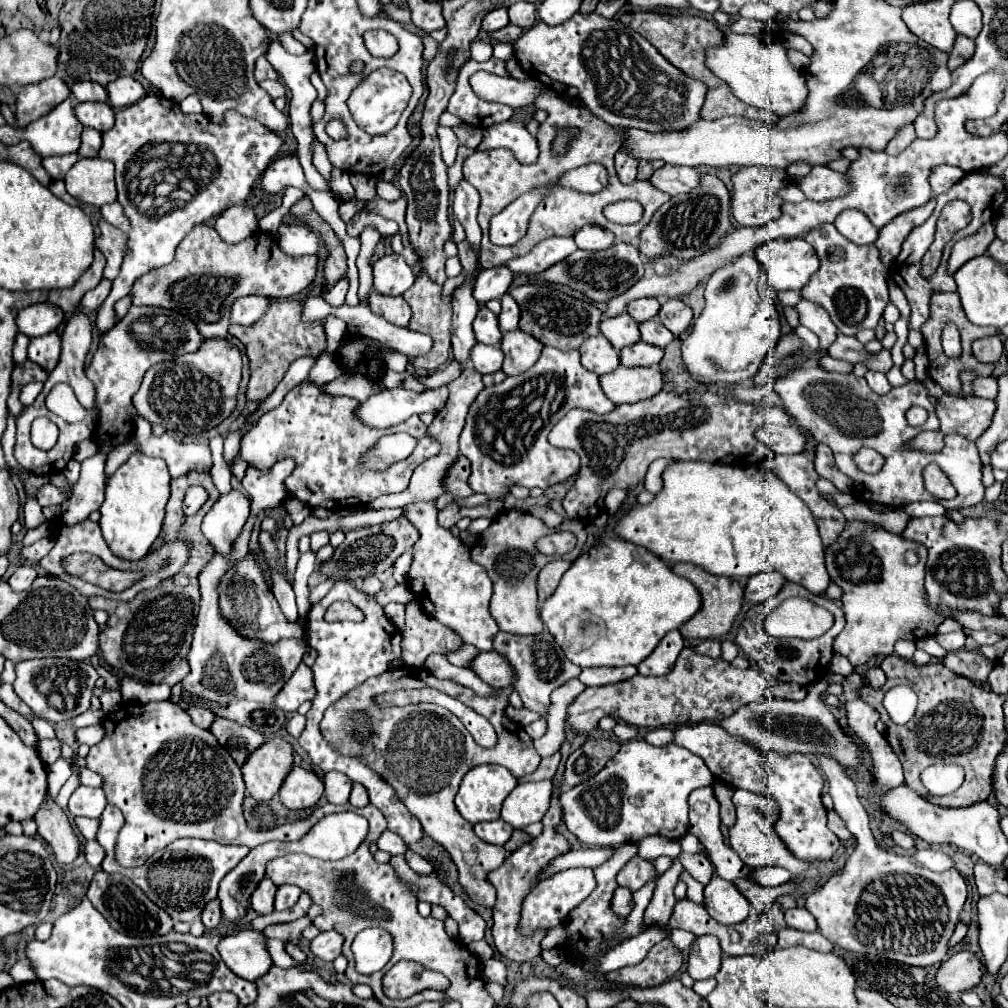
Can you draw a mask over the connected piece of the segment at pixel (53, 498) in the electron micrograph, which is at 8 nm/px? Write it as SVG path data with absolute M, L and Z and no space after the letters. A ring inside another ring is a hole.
M50 483L42 485L42 487L36 491L36 499L38 499L38 503L40 503L42 507L46 507L46 505L60 505L60 503L66 501L66 497L64 497L54 485L50 485Z

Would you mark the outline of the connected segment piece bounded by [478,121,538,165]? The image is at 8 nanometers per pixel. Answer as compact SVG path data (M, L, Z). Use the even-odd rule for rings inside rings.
M504 121L484 129L484 139L478 145L478 151L496 149L496 147L510 149L514 157L524 165L536 163L536 157L538 157L536 137L532 137L526 131L526 127L518 121Z

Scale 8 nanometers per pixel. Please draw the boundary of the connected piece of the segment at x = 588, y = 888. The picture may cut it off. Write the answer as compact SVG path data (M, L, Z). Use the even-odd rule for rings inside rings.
M576 867L576 869L566 869L560 871L544 881L540 881L526 897L522 903L520 911L520 935L530 935L536 931L550 931L552 927L560 925L566 921L568 913L580 905L596 887L594 871L588 867Z

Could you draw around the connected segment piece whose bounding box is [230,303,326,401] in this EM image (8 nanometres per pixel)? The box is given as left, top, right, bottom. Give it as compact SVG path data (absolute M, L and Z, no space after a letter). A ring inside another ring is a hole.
M272 303L268 313L262 315L256 323L242 327L242 325L230 325L230 335L240 339L246 347L246 355L250 361L250 383L246 397L248 401L266 399L276 385L282 381L286 369L290 363L304 355L320 355L326 347L326 333L324 329L310 329L310 323L304 321L286 321L286 305L284 303Z

